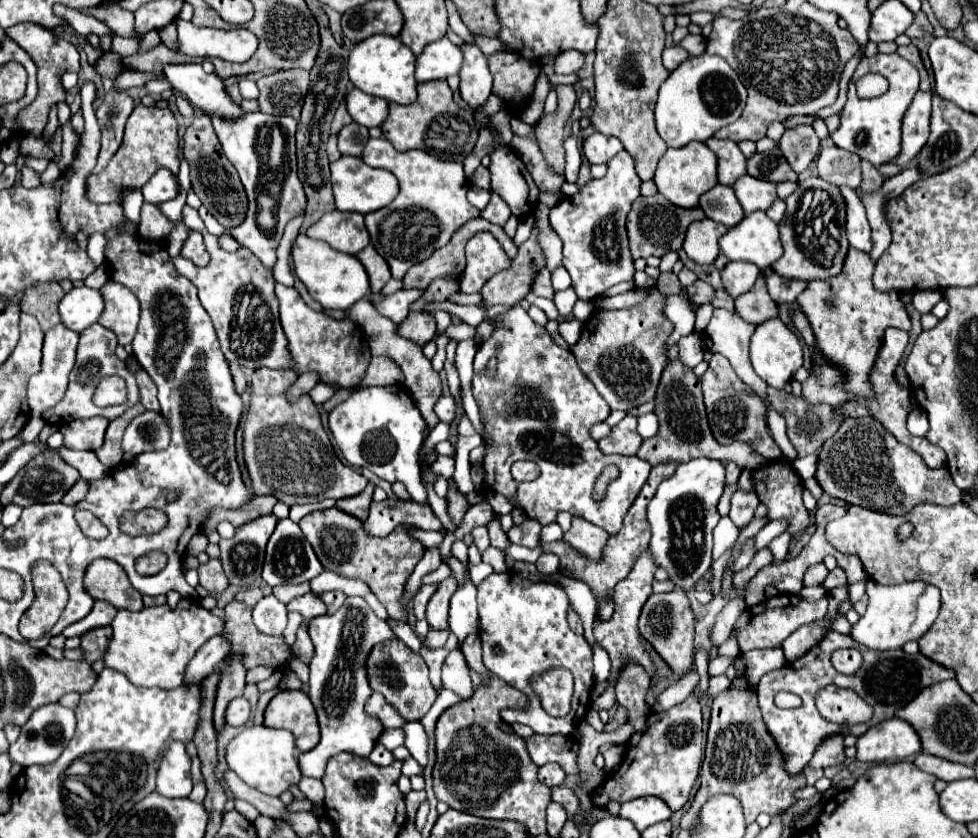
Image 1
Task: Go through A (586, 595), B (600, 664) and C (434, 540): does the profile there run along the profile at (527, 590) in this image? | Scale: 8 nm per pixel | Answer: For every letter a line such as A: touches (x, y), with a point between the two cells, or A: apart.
A: touches (563, 590)
B: touches (592, 665)
C: apart

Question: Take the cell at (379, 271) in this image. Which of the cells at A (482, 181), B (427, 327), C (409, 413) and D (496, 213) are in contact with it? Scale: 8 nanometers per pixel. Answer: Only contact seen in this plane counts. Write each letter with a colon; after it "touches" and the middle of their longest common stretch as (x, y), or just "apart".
A: apart
B: apart
C: apart
D: apart

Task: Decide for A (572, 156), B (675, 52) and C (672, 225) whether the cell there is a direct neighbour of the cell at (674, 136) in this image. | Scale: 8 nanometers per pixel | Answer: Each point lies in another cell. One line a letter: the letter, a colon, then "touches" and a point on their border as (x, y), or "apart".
A: apart
B: touches (679, 63)
C: apart

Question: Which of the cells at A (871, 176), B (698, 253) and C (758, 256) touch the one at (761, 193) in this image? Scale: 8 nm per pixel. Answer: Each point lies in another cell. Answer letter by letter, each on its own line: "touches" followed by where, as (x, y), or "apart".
A: apart
B: apart
C: touches (755, 211)

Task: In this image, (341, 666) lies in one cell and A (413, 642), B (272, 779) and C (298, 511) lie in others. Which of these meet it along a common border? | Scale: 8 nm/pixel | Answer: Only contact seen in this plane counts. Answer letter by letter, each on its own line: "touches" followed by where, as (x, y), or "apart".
A: touches (390, 628)
B: touches (298, 765)
C: apart

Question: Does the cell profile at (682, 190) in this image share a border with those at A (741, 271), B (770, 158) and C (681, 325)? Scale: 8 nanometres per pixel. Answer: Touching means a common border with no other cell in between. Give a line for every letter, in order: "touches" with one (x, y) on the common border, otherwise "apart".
A: apart
B: apart
C: apart

